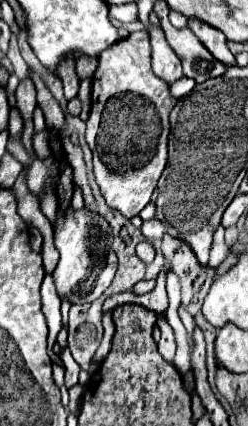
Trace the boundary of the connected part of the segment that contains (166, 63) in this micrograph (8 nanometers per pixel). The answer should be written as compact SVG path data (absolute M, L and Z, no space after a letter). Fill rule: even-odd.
M152 27L150 41L152 41L152 69L154 69L154 73L168 85L182 79L182 65L180 65L178 57L174 57L174 51L170 49L170 45L166 45L166 37L164 37L162 29Z

